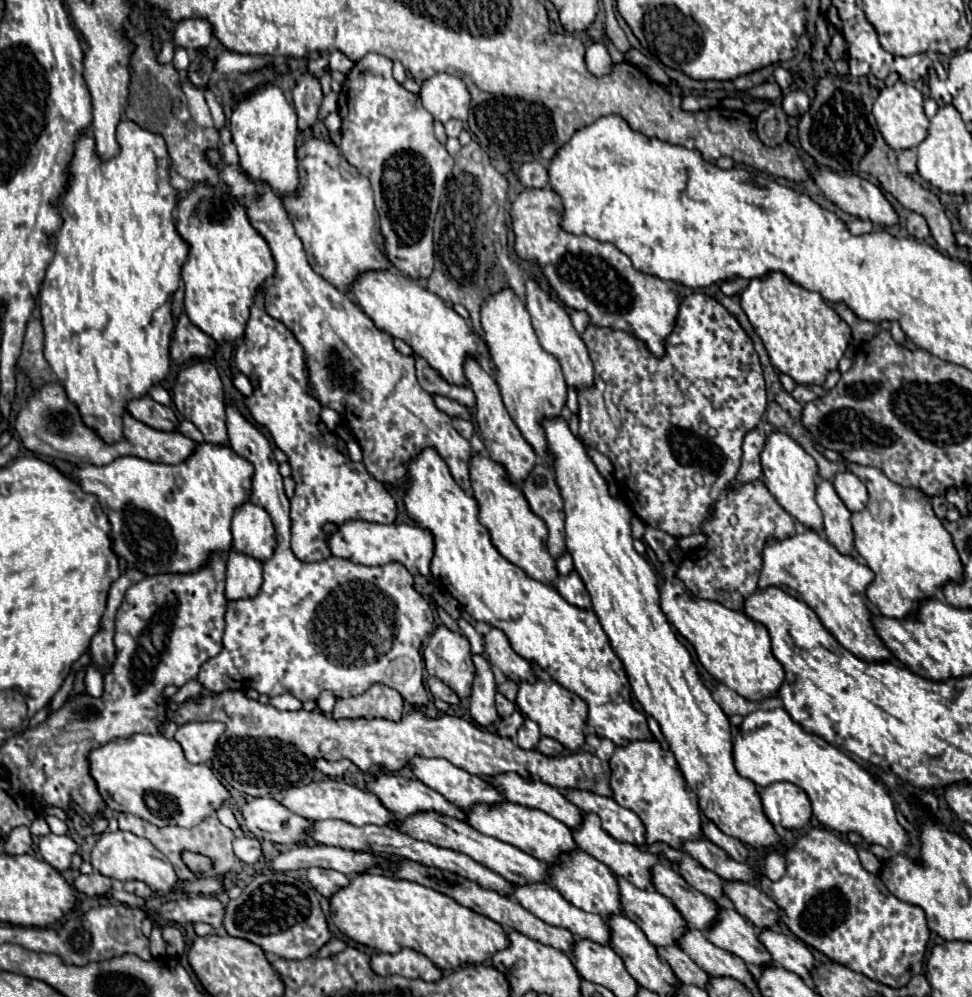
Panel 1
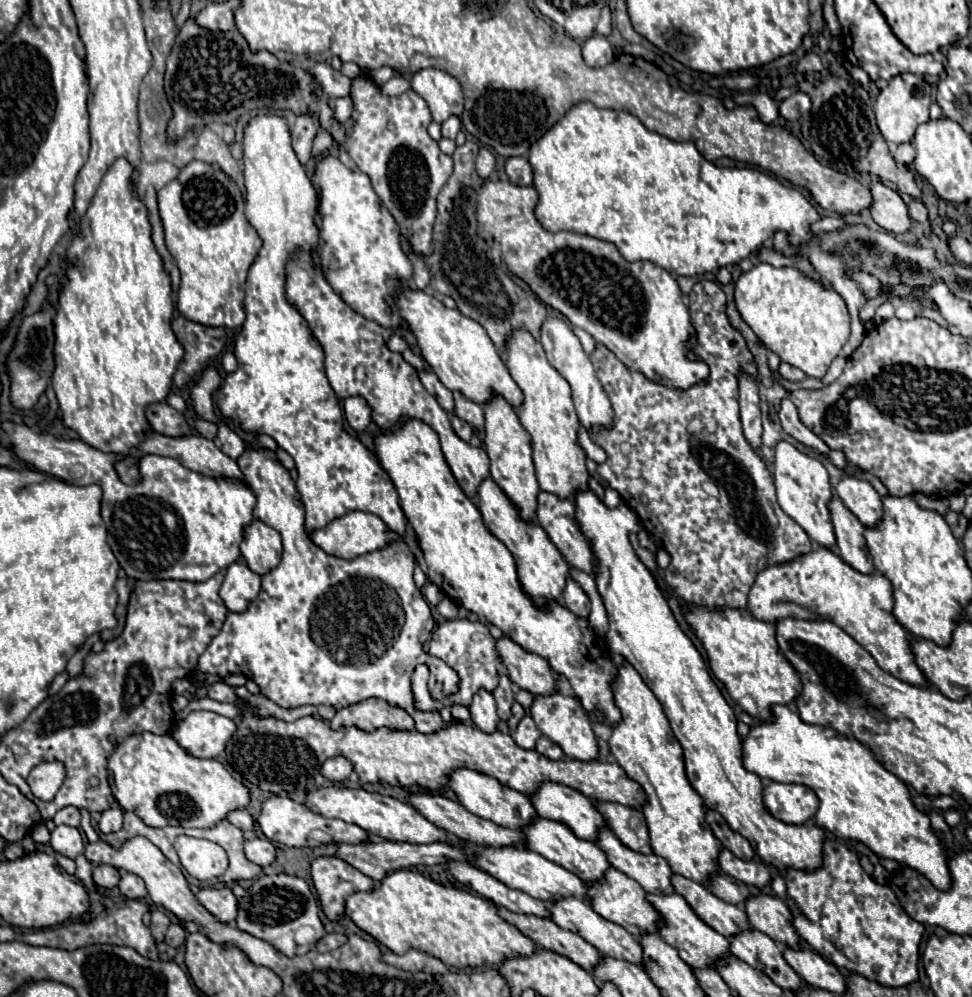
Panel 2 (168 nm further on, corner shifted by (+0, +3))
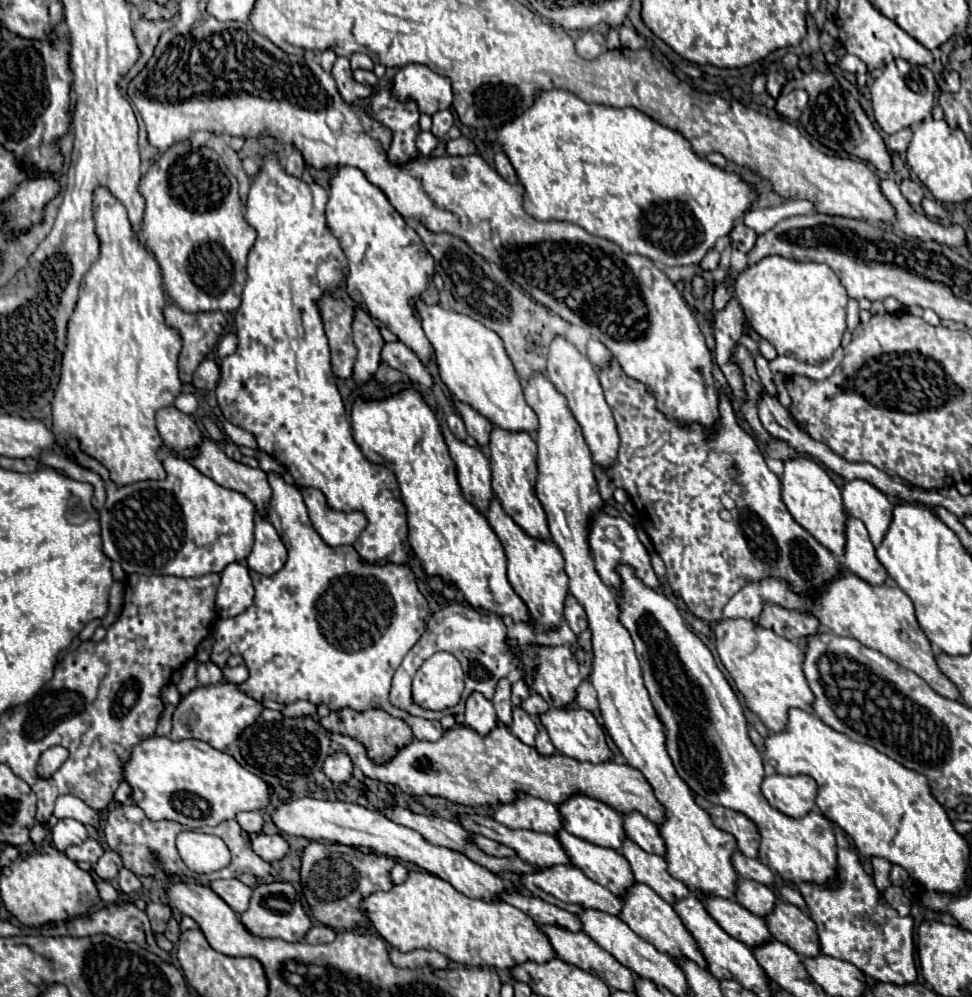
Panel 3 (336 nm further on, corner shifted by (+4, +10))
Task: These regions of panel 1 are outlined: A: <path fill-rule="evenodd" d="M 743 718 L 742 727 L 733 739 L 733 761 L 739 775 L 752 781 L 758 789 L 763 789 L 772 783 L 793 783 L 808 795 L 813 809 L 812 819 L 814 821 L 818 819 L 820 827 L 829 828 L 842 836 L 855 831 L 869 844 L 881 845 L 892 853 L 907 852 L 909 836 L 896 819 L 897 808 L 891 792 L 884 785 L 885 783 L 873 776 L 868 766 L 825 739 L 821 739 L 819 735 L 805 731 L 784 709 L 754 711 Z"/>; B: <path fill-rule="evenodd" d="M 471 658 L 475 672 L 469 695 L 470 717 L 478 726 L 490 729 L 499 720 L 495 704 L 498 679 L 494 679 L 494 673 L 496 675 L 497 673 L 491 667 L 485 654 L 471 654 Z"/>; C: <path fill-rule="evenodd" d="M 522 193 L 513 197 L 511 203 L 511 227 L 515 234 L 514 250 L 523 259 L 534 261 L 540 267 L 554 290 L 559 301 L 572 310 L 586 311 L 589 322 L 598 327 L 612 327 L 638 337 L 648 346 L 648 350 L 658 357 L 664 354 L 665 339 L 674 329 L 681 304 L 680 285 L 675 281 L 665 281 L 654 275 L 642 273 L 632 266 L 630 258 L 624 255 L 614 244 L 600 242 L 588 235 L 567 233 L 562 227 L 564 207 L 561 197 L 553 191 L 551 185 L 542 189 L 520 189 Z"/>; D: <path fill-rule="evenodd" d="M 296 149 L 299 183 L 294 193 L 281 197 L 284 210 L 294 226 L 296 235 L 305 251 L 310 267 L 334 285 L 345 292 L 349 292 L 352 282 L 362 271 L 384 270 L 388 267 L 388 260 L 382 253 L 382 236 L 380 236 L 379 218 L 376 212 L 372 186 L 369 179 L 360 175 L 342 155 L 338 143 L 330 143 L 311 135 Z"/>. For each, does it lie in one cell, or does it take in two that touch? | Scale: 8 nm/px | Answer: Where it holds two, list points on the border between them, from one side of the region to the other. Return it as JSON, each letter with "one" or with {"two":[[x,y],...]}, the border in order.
{"A":"one","B":"one","C":"one","D":"one"}

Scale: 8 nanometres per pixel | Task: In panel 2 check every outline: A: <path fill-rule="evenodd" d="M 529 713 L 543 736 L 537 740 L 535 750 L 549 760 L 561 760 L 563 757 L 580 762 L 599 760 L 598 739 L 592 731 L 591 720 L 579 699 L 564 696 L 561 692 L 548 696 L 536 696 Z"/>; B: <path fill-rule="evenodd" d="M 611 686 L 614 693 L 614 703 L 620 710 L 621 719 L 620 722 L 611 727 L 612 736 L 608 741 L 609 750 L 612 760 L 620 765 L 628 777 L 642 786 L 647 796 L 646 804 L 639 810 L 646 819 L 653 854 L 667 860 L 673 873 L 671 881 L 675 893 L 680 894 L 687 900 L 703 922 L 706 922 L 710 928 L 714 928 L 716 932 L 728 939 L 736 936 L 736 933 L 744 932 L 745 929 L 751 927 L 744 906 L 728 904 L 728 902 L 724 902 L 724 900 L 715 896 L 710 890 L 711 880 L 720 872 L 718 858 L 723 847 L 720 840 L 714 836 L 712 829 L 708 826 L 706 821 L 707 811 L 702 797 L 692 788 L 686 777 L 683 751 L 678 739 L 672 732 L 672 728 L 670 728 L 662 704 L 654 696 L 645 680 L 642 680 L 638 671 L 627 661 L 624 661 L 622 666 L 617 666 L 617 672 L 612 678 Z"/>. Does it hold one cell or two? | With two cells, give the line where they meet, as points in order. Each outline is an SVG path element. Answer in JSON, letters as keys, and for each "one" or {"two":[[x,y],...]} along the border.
{"A":{"two":[[543,736],[545,735],[551,739],[565,756]]},"B":{"two":[[673,874],[678,873],[708,887]]}}

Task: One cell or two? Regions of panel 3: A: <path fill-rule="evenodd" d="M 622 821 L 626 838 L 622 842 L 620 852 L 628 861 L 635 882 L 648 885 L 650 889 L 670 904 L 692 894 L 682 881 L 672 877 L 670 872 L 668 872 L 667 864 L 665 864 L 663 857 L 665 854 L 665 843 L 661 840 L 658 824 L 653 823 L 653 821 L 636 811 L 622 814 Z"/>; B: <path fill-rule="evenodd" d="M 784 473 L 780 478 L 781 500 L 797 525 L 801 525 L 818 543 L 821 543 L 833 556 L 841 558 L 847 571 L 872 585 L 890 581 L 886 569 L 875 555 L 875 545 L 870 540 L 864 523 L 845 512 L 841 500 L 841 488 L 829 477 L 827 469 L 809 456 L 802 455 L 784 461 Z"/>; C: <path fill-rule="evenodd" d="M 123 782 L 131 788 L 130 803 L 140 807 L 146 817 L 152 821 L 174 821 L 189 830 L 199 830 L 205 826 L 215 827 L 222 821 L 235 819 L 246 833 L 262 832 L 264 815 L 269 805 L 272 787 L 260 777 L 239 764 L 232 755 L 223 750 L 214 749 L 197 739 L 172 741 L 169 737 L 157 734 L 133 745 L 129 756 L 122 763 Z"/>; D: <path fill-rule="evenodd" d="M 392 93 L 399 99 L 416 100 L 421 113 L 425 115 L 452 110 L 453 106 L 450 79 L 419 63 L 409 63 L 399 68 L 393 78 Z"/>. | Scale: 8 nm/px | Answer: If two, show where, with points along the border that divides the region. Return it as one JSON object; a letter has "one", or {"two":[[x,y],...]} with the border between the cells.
{"A":{"two":[[626,838],[629,837],[643,850],[662,856]]},"B":{"two":[[847,514],[844,521],[845,542],[841,557]]},"C":{"two":[[262,811],[258,809],[242,810],[234,816],[235,818]]},"D":"one"}

